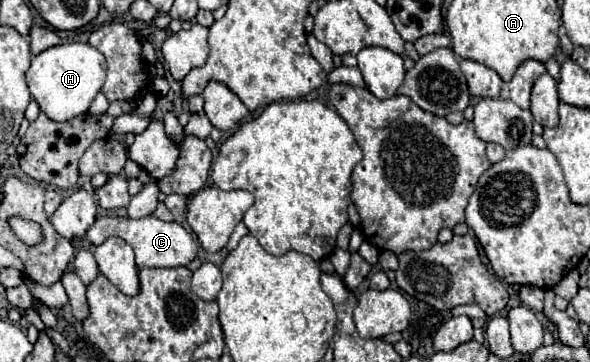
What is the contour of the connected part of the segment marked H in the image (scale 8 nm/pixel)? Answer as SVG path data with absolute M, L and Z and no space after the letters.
M78 42L60 44L32 58L32 64L26 72L26 82L40 110L54 122L66 122L74 116L88 112L90 104L94 102L96 94L104 84L106 78L104 64L106 64L104 56L90 44L78 44Z

